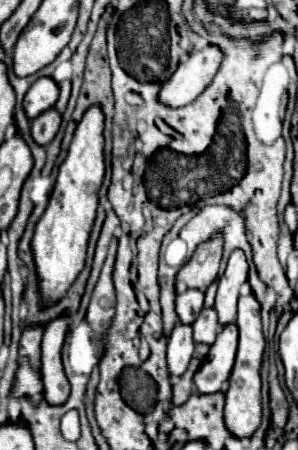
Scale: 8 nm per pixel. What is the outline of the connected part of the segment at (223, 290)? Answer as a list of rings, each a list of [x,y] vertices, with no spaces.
[[[234,250],[228,266],[218,282],[218,294],[216,294],[216,312],[220,324],[230,324],[236,320],[236,302],[240,286],[248,280],[248,262],[242,250]]]

